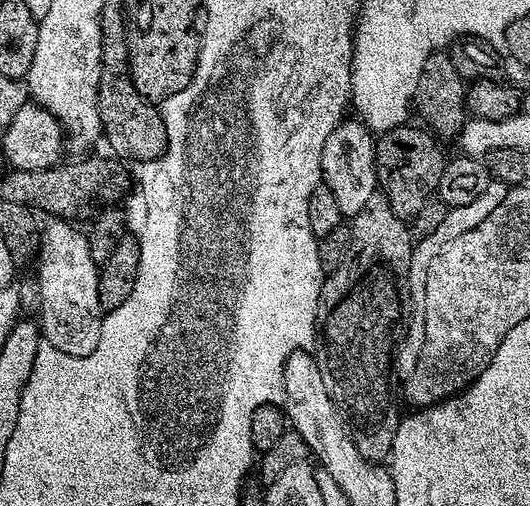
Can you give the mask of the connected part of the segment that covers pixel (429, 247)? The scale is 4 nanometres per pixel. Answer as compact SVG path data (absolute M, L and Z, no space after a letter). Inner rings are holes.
M492 179L488 183L484 195L479 195L472 203L464 203L464 207L447 208L444 219L440 222L440 227L436 227L436 231L432 231L432 235L424 235L413 242L410 251L408 275L404 282L404 289L408 294L409 301L408 320L405 322L400 344L397 346L392 358L393 372L397 376L399 373L399 378L405 379L410 376L410 372L416 367L416 359L420 359L420 351L424 347L426 316L424 315L422 304L424 303L424 291L428 283L428 267L432 267L432 259L436 259L436 255L440 255L440 251L444 251L444 247L448 247L448 243L452 243L452 239L460 239L460 235L464 235L467 231L472 231L472 227L480 227L480 223L484 223L484 219L488 219L488 215L492 215L492 211L496 211L496 207L500 207L502 199L499 195L505 193L507 188L508 186L504 182ZM408 292L410 292L410 297Z

